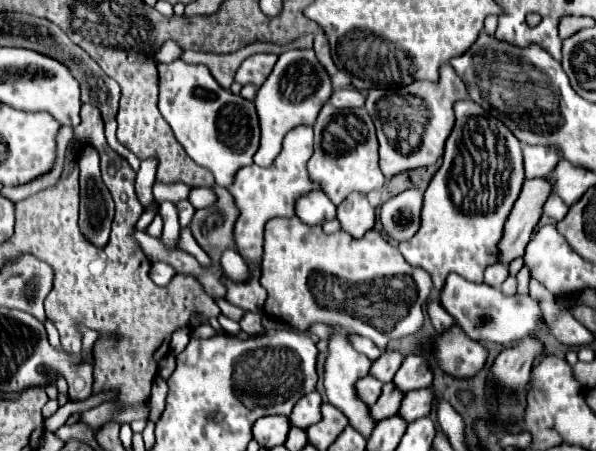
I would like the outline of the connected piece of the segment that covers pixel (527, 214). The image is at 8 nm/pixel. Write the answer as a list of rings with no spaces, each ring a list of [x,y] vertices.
[[[545,178],[523,182],[521,194],[503,228],[503,242],[499,244],[501,264],[511,264],[523,254],[527,242],[531,240],[533,228],[541,218],[541,206],[549,198],[549,194],[551,186],[545,182]]]

